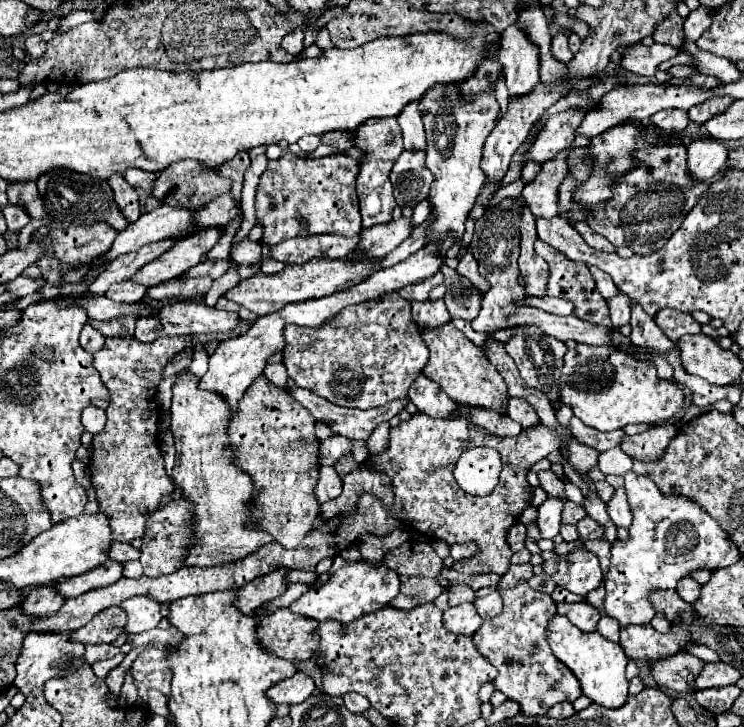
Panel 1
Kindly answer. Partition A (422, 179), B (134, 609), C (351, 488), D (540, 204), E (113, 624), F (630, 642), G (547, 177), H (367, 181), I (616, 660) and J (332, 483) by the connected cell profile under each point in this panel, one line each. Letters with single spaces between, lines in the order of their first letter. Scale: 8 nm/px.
A
B
C
D G
E
F
H
I
J

